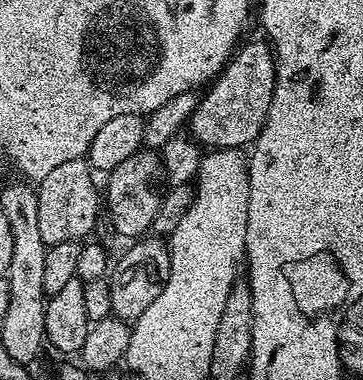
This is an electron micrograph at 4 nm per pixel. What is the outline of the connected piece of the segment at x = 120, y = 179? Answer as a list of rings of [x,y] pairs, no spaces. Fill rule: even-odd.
[[[142,149],[135,152],[123,165],[114,171],[108,172],[109,184],[103,187],[103,207],[109,210],[109,219],[113,227],[121,235],[126,235],[126,240],[133,241],[144,236],[153,226],[155,213],[159,213],[163,190],[161,183],[166,182],[165,166],[161,164],[158,152]]]

